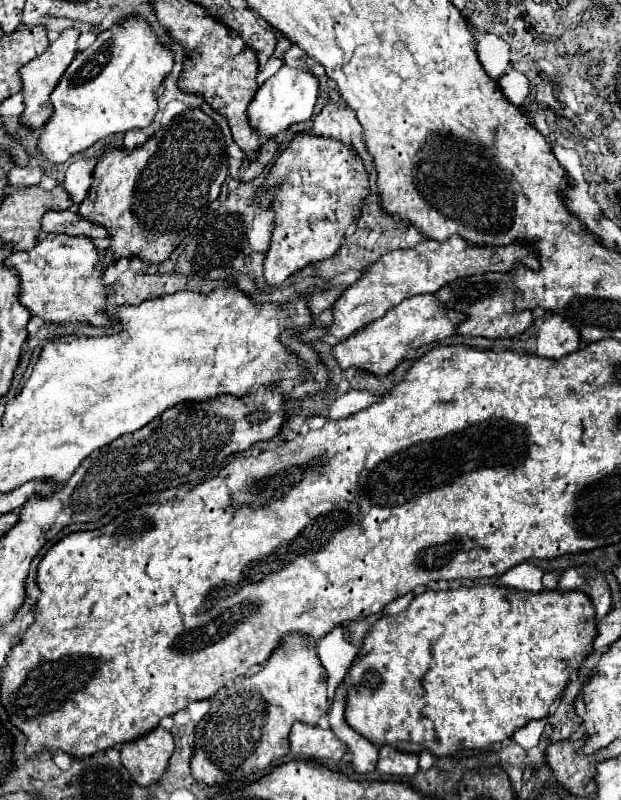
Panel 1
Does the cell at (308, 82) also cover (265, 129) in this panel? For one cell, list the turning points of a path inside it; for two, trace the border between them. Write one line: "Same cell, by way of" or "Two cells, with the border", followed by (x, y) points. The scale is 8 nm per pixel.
Same cell, by way of (286, 101)

